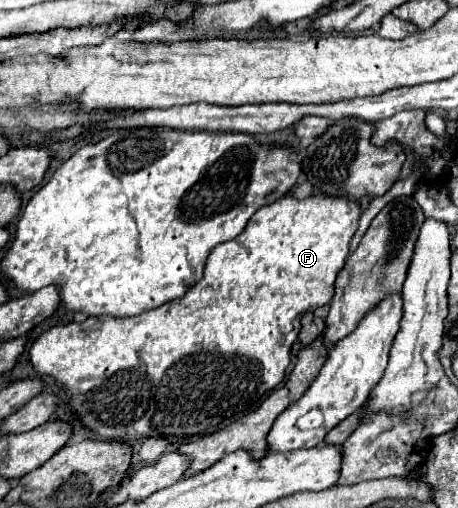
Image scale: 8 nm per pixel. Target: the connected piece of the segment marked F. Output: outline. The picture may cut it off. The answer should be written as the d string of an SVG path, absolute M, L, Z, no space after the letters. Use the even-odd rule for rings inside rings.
M286 196L282 200L276 200L268 206L262 206L256 210L256 214L246 224L244 232L238 234L230 242L222 242L212 248L210 262L204 266L204 276L200 282L196 282L194 288L190 288L182 298L170 300L164 306L158 306L154 310L142 312L140 316L132 318L114 318L114 316L92 316L86 318L82 324L70 322L62 326L54 326L46 332L42 332L30 346L30 362L34 370L40 376L50 376L66 394L72 414L76 414L84 428L92 430L96 438L102 440L124 440L130 432L136 432L138 436L160 436L166 438L172 446L184 444L186 440L196 440L210 432L210 428L220 428L232 420L238 420L242 414L248 414L250 410L258 408L258 402L264 400L264 396L274 390L278 384L282 384L286 376L286 368L290 366L290 346L298 338L300 332L300 314L308 312L310 308L316 310L318 306L324 306L330 302L334 294L334 280L338 272L342 270L346 256L348 256L348 244L352 234L358 228L358 218L362 214L362 208L358 202L350 202L346 198L330 198L330 196L310 196L304 200L296 200L292 196ZM168 374L168 394L162 394L162 384Z

